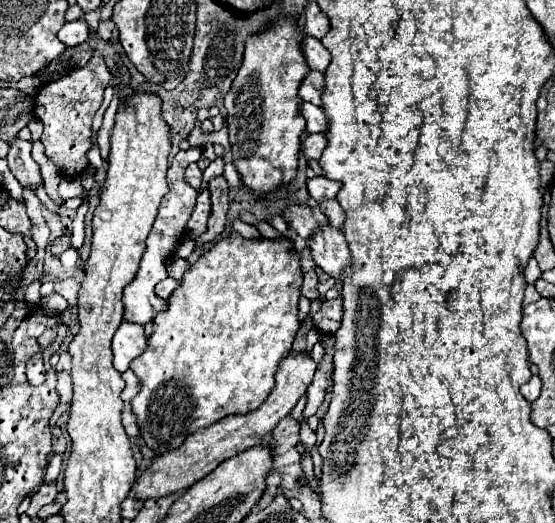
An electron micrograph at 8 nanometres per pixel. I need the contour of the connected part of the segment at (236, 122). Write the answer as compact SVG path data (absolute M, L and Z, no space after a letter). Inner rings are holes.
M278 19L268 31L248 37L244 49L244 61L236 75L236 83L232 83L232 91L228 91L224 103L228 109L228 129L230 129L230 145L232 145L232 159L242 177L242 183L256 191L256 195L264 195L264 191L276 191L284 183L290 183L296 177L298 169L298 153L300 153L300 135L304 133L306 121L300 115L300 95L298 87L310 67L304 61L300 51L302 33L292 19Z

